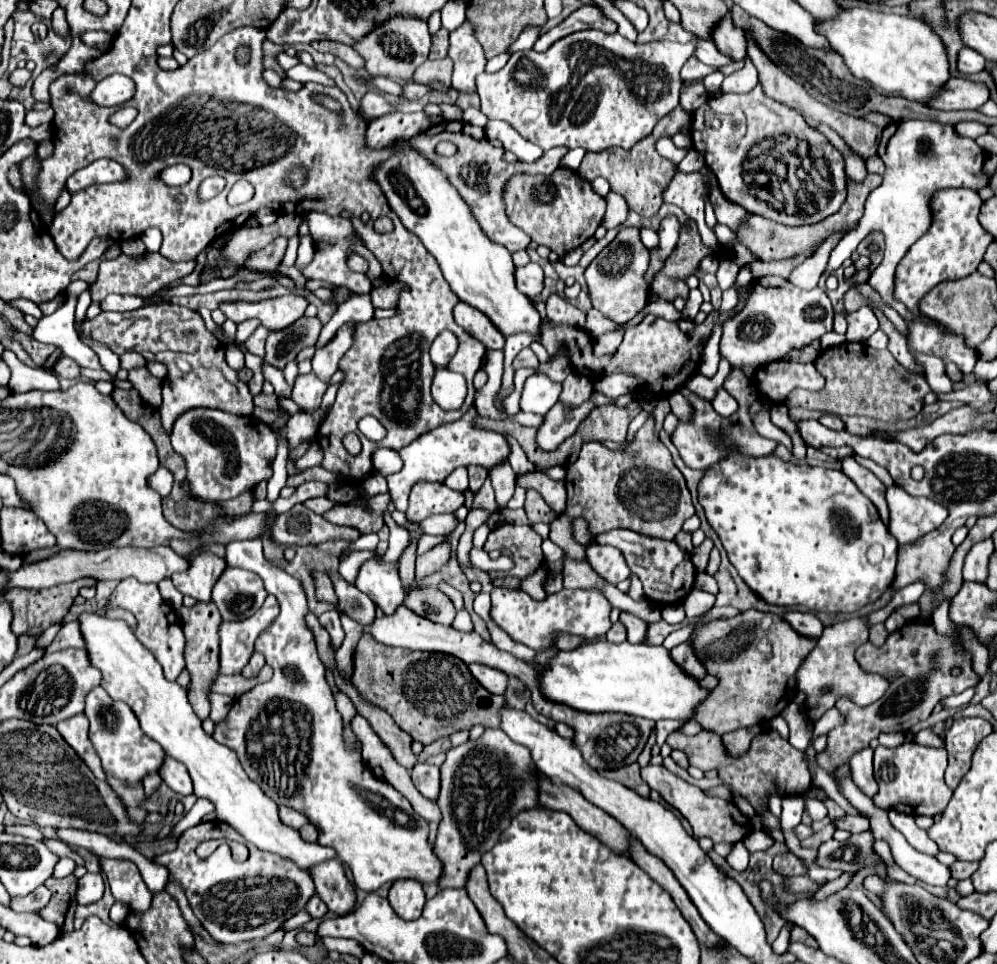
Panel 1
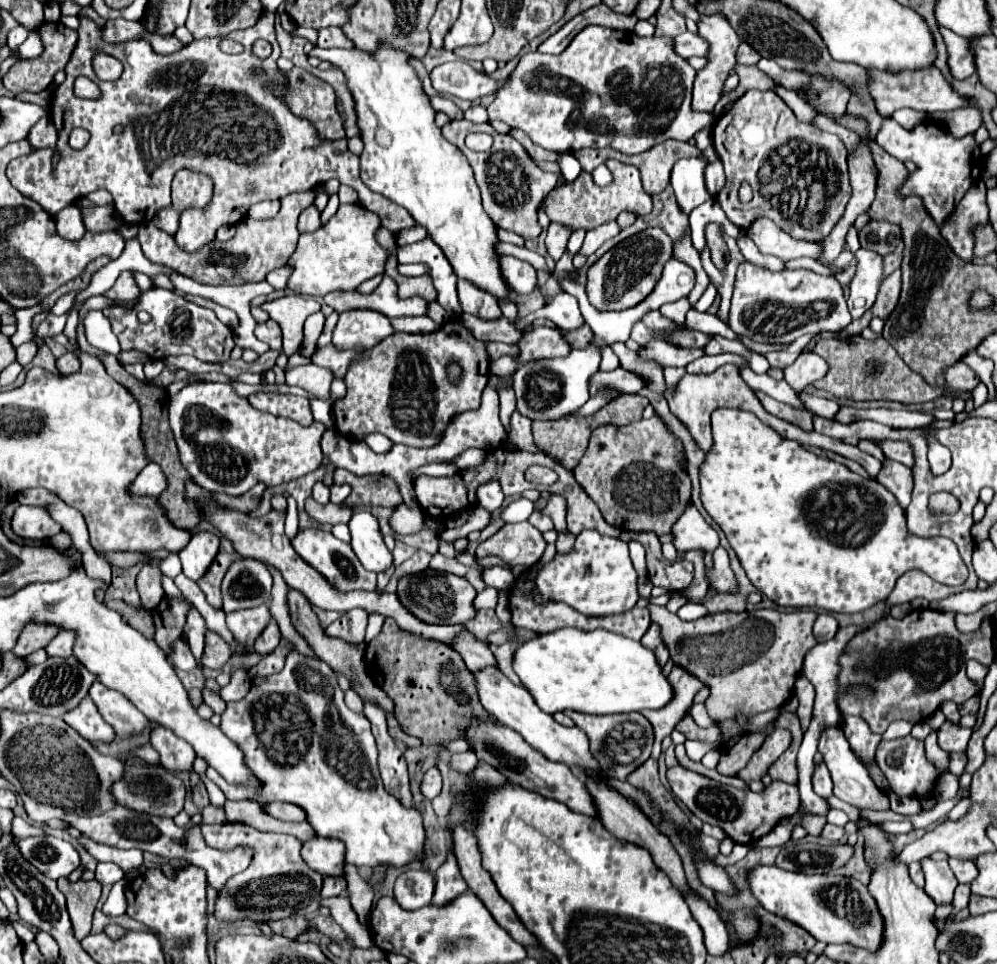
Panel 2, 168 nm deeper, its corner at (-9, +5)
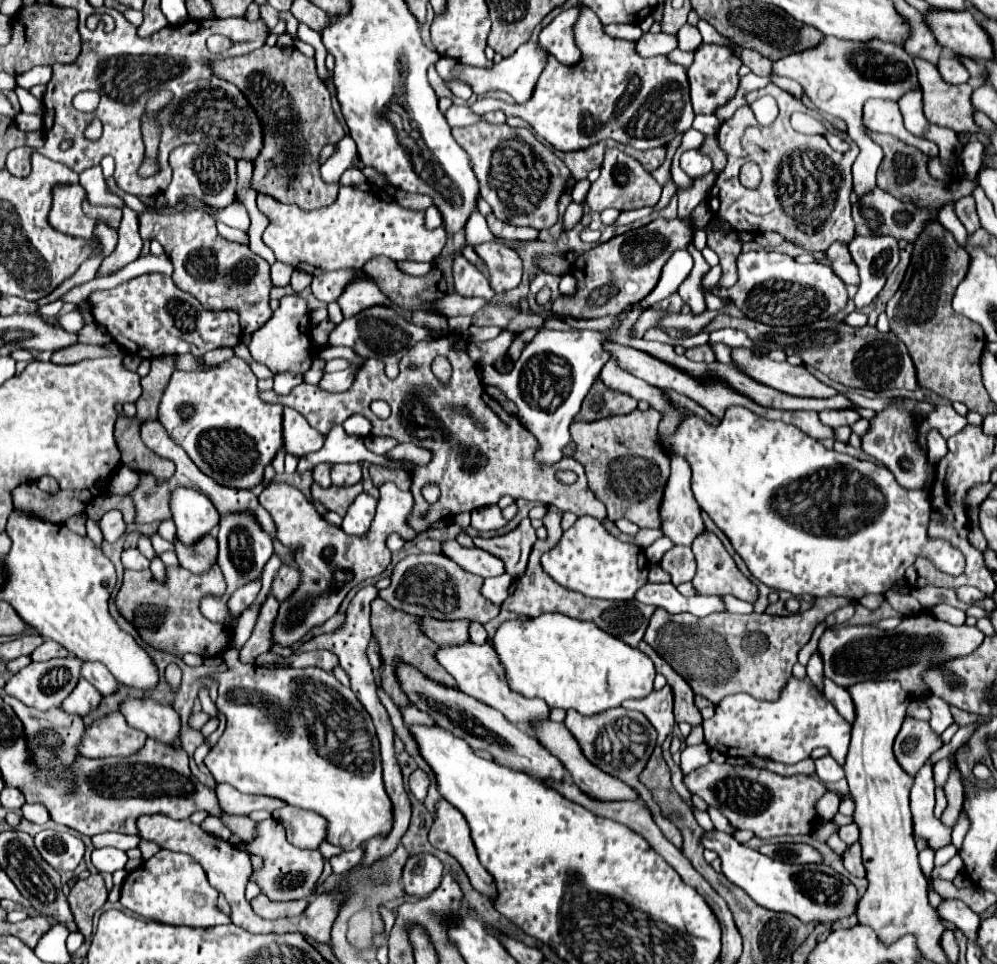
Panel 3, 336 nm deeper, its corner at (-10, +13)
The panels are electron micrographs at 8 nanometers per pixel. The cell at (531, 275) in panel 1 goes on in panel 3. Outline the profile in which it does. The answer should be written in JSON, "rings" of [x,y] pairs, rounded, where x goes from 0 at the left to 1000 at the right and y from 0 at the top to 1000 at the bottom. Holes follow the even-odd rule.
{"rings":[[[484,252],[476,260],[478,265],[482,265],[490,279],[490,291],[496,304],[507,304],[523,294],[525,271],[519,260],[503,252]]]}

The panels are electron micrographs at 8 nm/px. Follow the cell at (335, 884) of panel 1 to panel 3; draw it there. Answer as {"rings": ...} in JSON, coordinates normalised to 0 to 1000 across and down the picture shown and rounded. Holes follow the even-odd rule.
{"rings":[[[284,837],[284,841],[276,841],[274,848],[288,860],[288,870],[300,881],[320,881],[320,877],[328,870],[328,852],[314,841],[304,841],[300,837]]]}

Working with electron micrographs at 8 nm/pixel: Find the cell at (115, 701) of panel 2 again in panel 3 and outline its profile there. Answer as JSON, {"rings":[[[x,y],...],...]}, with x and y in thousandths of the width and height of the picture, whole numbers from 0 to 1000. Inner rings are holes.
{"rings":[[[83,688],[81,702],[87,704],[91,711],[95,711],[97,717],[103,723],[109,723],[109,721],[117,719],[117,706],[115,706],[115,702],[101,688]]]}

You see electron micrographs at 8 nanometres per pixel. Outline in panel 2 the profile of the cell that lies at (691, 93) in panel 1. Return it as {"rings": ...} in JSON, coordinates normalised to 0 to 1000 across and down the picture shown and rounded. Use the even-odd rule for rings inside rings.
{"rings":[[[704,16],[704,22],[700,24],[700,36],[704,40],[710,43],[710,55],[708,55],[708,70],[702,72],[698,76],[698,84],[696,84],[696,101],[694,101],[694,111],[698,115],[708,115],[708,117],[714,117],[716,115],[716,109],[720,107],[722,103],[722,96],[724,96],[724,88],[726,84],[730,82],[732,74],[736,72],[738,67],[738,51],[742,47],[742,38],[738,36],[738,32],[732,28],[732,24],[724,18],[724,16]]]}

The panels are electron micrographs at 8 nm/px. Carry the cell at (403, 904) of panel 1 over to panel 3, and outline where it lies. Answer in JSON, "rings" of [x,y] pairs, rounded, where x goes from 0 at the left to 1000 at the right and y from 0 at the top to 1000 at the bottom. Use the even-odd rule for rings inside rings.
{"rings":[[[420,885],[408,891],[404,899],[404,922],[414,930],[432,928],[444,910],[444,895],[430,885]]]}

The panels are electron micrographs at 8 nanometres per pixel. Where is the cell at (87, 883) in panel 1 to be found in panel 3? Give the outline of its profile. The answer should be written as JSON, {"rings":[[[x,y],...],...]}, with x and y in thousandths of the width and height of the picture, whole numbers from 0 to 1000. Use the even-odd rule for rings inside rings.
{"rings":[[[95,881],[91,887],[93,897],[97,899],[99,906],[115,906],[117,901],[125,901],[127,887],[125,883],[119,881]]]}

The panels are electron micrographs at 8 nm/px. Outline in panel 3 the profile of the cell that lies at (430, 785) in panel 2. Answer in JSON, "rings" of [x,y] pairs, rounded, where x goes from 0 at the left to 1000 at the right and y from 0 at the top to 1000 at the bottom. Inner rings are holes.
{"rings":[[[416,798],[410,806],[410,821],[420,829],[424,831],[426,825],[428,825],[428,818],[430,818],[430,804],[424,800],[424,798]]]}

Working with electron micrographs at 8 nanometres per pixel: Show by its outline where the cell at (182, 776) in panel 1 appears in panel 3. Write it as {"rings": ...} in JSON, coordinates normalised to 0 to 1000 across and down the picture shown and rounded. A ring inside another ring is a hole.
{"rings":[[[127,725],[121,731],[121,740],[131,754],[163,773],[174,775],[182,762],[182,744],[178,738],[153,725]]]}

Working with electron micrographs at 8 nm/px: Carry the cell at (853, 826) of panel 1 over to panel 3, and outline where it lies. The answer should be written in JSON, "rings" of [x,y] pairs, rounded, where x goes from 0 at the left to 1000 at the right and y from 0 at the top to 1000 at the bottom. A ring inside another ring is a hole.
{"rings":[[[934,787],[918,804],[918,812],[914,818],[914,843],[916,856],[922,868],[932,872],[932,879],[942,881],[954,872],[954,860],[936,843],[938,839],[938,808],[936,808],[936,791]]]}

